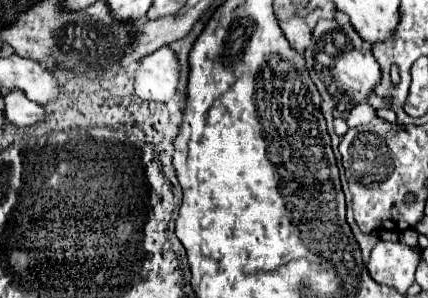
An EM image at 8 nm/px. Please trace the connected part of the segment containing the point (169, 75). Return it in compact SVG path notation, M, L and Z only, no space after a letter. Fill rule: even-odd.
M169 46L155 50L141 60L135 72L135 94L141 100L167 102L173 98L179 80L179 66L175 52Z

